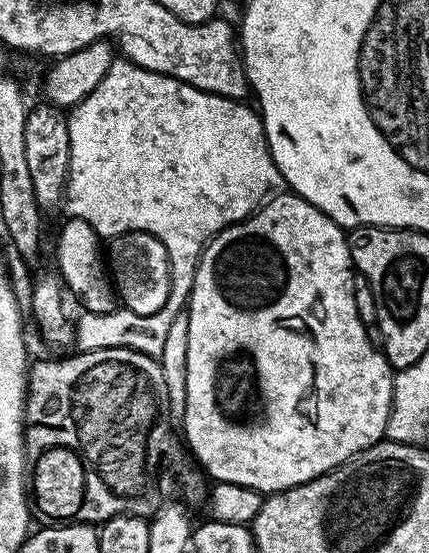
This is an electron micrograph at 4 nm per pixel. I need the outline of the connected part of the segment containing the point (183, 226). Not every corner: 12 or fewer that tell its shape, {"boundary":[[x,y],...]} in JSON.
{"boundary":[[116,60],[67,118],[67,214],[165,244],[169,300],[76,319],[162,357],[199,255],[284,185],[243,100]]}

